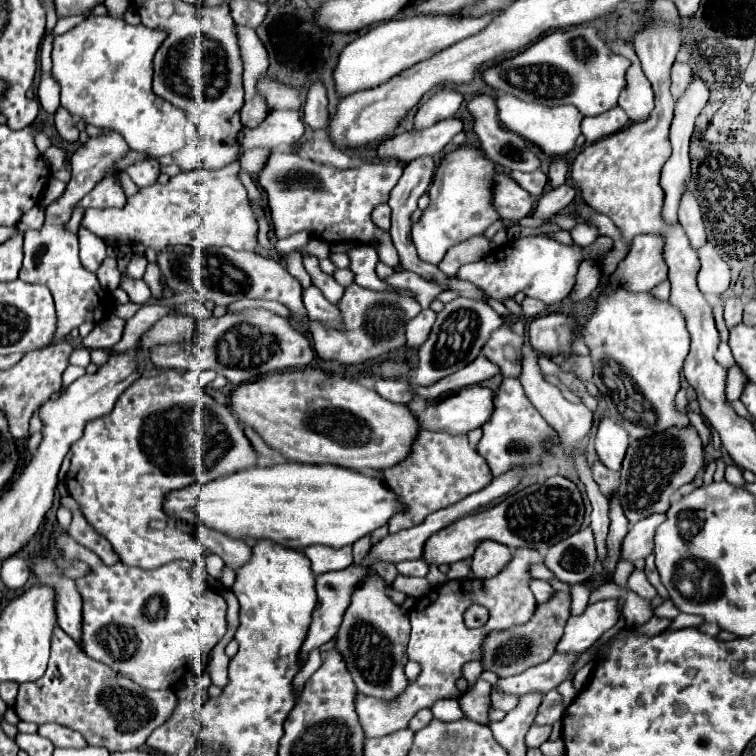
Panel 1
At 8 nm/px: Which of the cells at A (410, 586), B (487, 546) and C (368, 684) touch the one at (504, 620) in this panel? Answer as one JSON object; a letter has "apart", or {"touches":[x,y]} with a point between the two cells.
{"A":{"touches":[425,594]},"B":{"touches":[499,572]},"C":{"touches":[381,700]}}

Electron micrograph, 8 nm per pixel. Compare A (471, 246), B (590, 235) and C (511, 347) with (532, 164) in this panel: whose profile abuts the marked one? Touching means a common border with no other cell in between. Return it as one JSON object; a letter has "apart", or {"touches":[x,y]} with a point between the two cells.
{"A":"apart","B":"apart","C":"apart"}

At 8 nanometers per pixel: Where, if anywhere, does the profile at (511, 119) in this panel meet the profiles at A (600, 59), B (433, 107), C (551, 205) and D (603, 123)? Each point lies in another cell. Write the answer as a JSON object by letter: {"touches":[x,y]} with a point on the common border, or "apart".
{"A":{"touches":[542,103]},"B":"apart","C":"apart","D":{"touches":[580,124]}}

